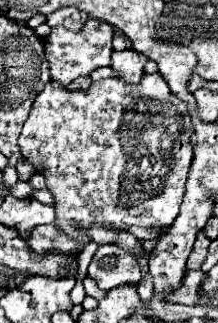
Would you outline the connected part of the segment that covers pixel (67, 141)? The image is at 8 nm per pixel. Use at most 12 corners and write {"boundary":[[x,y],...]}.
{"boundary":[[159,73],[49,81],[19,135],[55,221],[165,227],[191,131]]}

